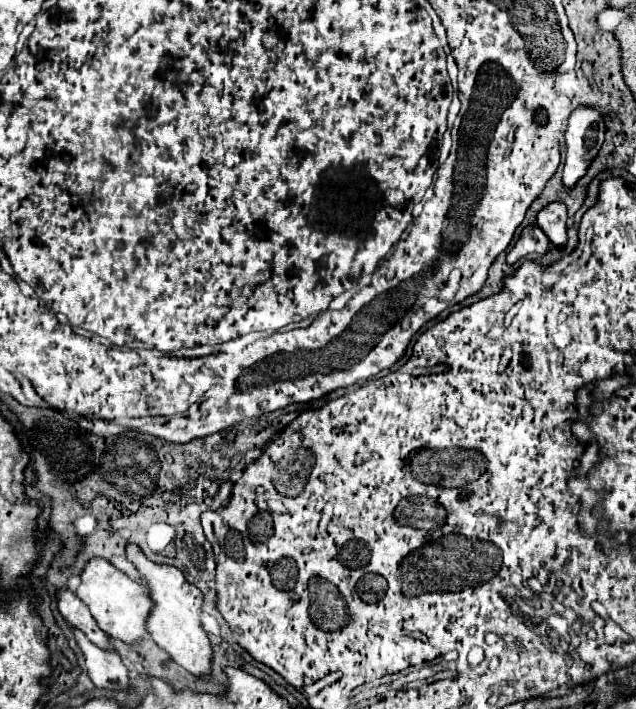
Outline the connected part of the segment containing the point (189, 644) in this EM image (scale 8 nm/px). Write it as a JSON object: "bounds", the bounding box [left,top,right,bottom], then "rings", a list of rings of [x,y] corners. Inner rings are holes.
{"bounds":[126,544,212,676],"rings":[[[126,544],[126,556],[134,564],[134,568],[140,572],[144,580],[144,588],[148,590],[150,600],[152,600],[152,608],[146,620],[146,630],[150,638],[162,650],[166,650],[176,664],[180,664],[188,672],[196,676],[210,672],[210,662],[212,662],[210,640],[198,616],[200,606],[202,606],[202,592],[194,584],[190,584],[176,566],[156,564],[148,560],[138,544]]]}

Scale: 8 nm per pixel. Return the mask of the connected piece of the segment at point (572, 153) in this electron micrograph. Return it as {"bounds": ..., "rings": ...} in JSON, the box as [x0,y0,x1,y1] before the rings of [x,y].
{"bounds":[562,106,604,188],"rings":[[[578,106],[568,118],[566,138],[566,162],[562,182],[572,188],[578,178],[584,176],[590,160],[598,154],[604,136],[604,114],[596,106]]]}

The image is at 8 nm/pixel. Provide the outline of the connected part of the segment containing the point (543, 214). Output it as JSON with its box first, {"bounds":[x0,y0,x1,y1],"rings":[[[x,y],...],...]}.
{"bounds":[536,202,566,246],"rings":[[[550,202],[544,206],[536,216],[536,224],[546,232],[554,246],[566,244],[566,206],[562,202]]]}

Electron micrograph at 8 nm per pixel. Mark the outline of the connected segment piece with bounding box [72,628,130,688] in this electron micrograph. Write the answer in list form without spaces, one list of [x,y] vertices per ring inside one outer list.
[[[72,628],[78,646],[82,648],[82,654],[86,658],[88,676],[94,682],[94,686],[100,688],[126,688],[128,682],[128,670],[122,664],[120,656],[112,650],[104,650],[94,646],[86,634],[78,628]]]

